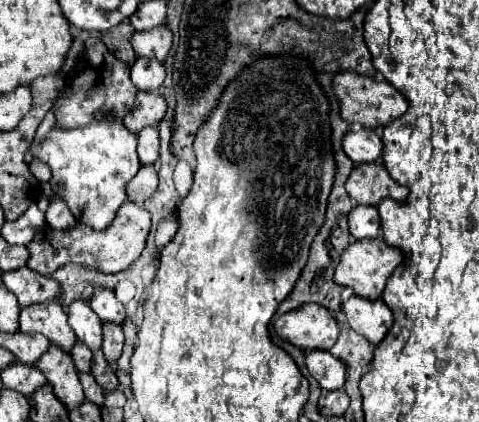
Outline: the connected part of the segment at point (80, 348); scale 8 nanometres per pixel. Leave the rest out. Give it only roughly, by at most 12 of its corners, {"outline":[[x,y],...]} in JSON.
{"outline":[[82,341],[70,355],[80,373],[90,371],[92,351]]}

